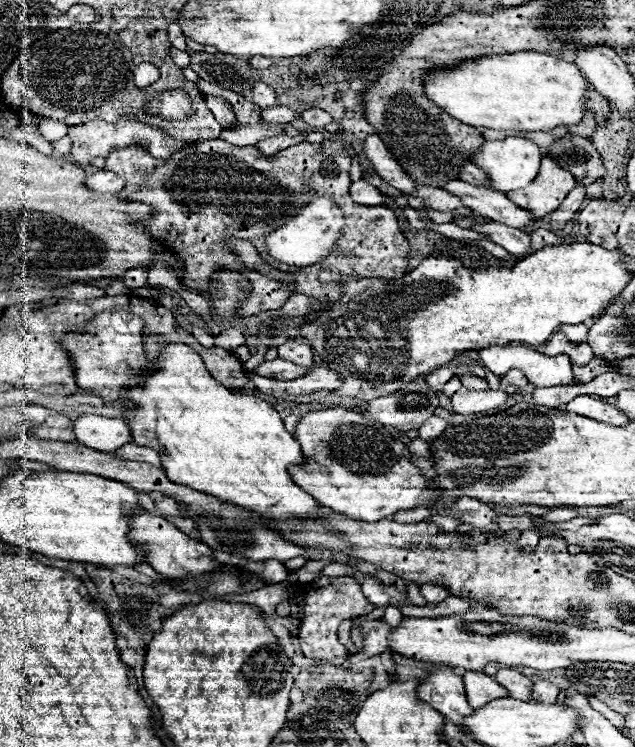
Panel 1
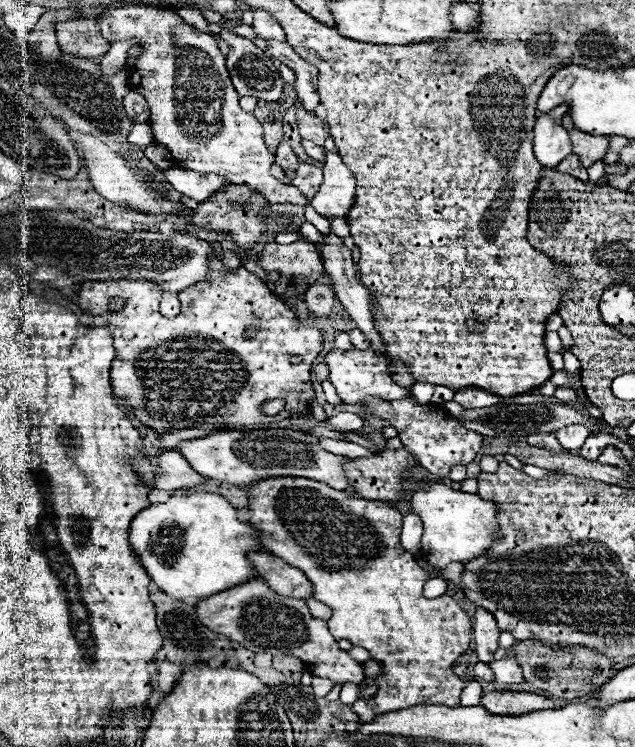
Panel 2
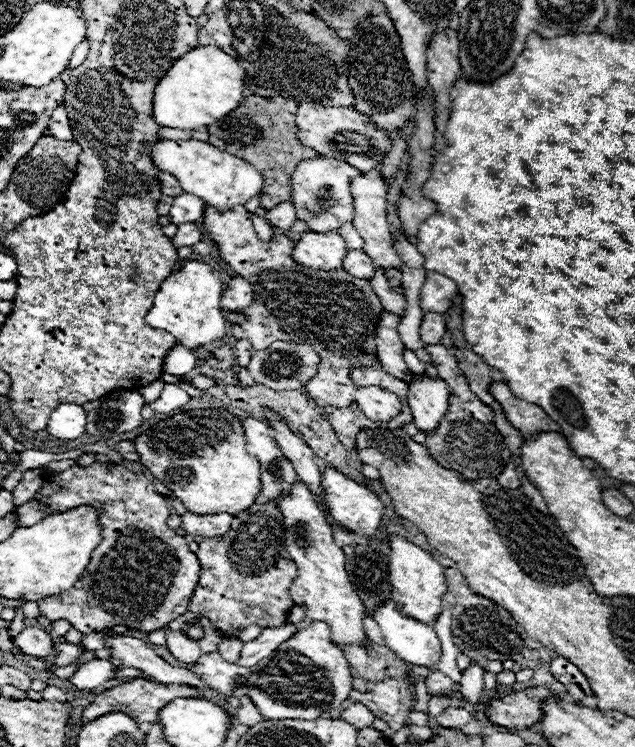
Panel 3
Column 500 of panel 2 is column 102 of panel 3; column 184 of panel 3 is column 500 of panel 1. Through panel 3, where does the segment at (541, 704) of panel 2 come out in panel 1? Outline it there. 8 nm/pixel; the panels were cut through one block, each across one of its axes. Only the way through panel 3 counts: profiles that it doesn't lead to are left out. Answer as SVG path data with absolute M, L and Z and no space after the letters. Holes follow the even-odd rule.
M466 672L464 674L464 686L466 686L466 696L468 704L476 710L500 696L508 696L508 692L492 678L482 672Z

